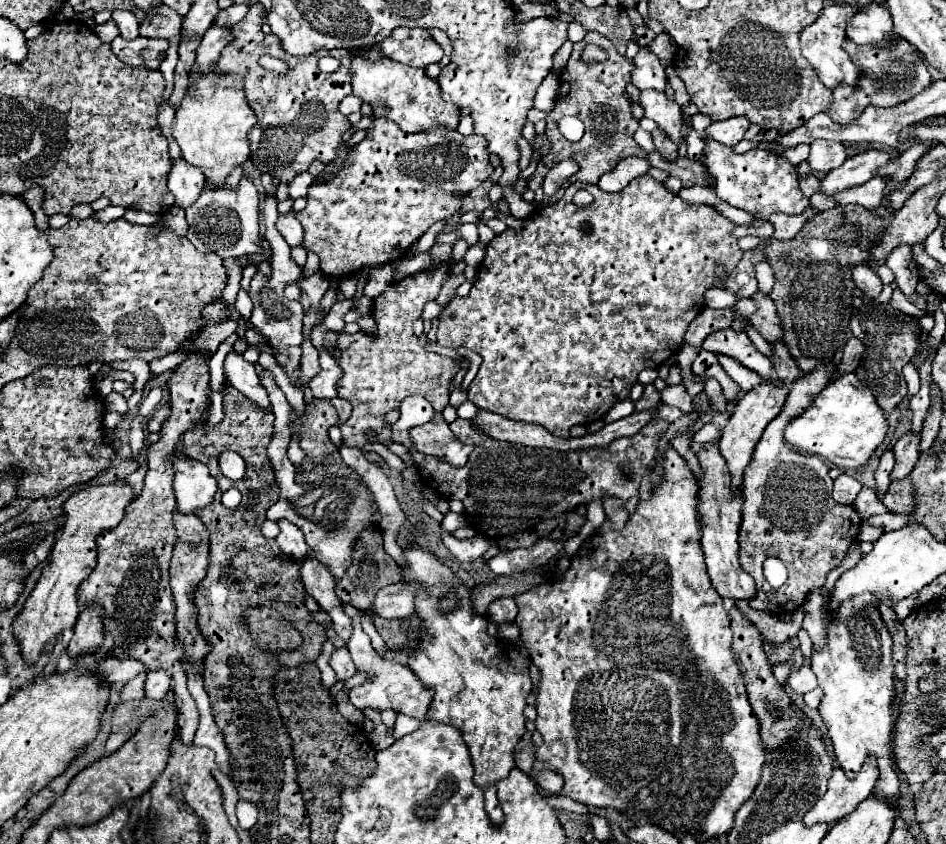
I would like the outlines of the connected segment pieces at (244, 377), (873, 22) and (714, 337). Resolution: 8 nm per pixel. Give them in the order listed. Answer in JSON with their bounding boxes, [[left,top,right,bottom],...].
[[223,350,271,410],[847,4,893,46],[703,328,775,378]]

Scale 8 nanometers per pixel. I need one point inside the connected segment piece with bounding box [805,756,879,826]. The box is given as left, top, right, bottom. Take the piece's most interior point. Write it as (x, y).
(844, 794)

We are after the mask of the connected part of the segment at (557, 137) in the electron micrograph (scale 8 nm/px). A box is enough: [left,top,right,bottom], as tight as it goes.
[529,32,647,204]

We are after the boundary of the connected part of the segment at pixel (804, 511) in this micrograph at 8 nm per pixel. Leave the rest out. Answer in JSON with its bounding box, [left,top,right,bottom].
[739,362,861,616]

